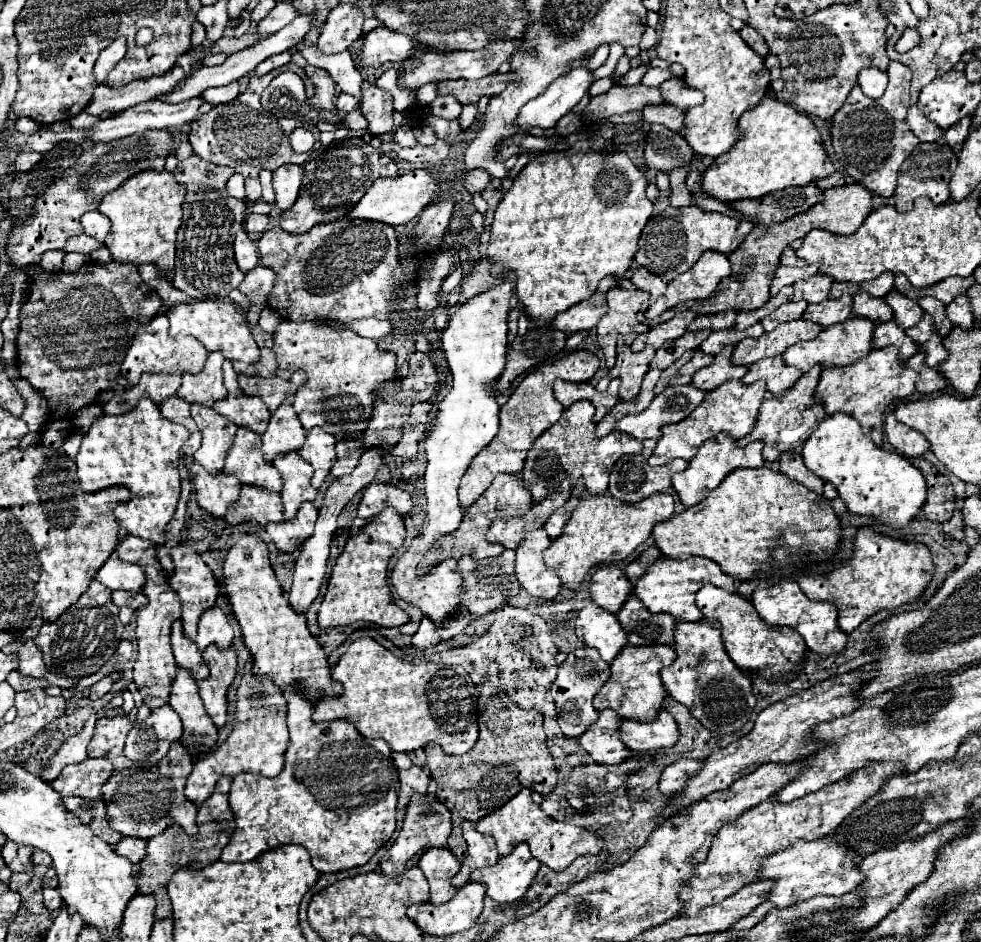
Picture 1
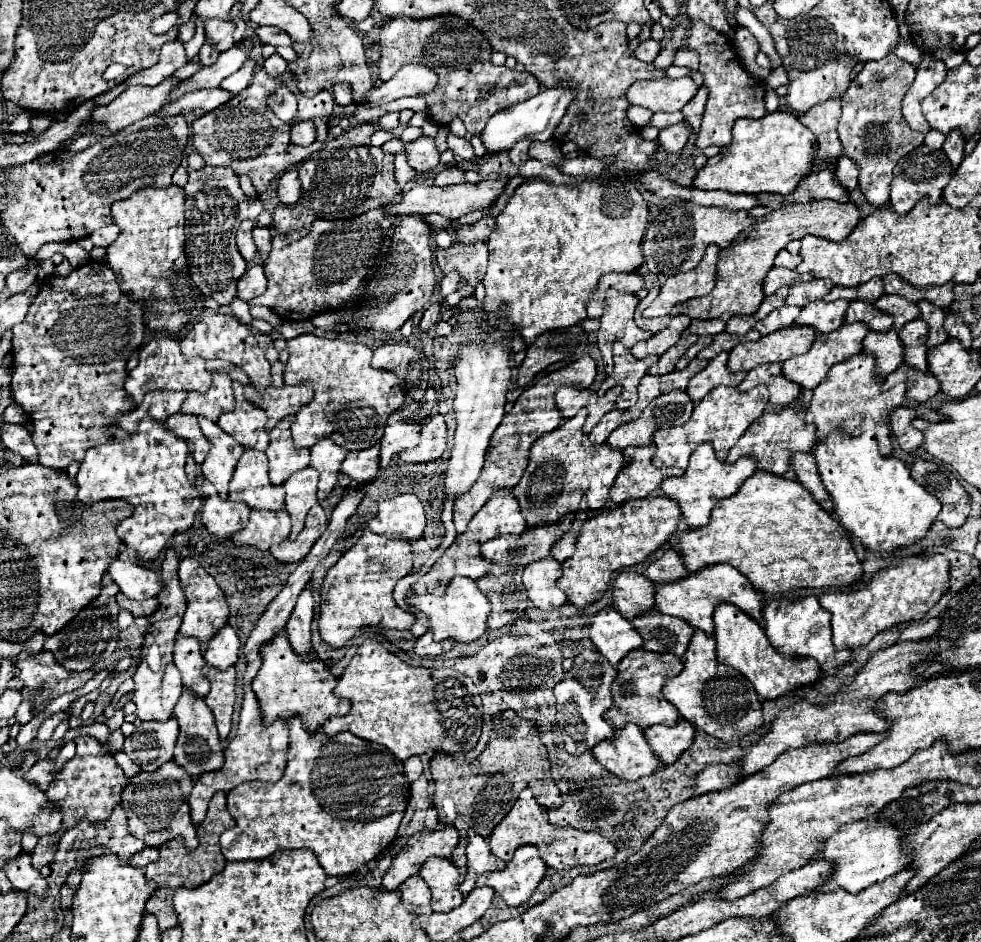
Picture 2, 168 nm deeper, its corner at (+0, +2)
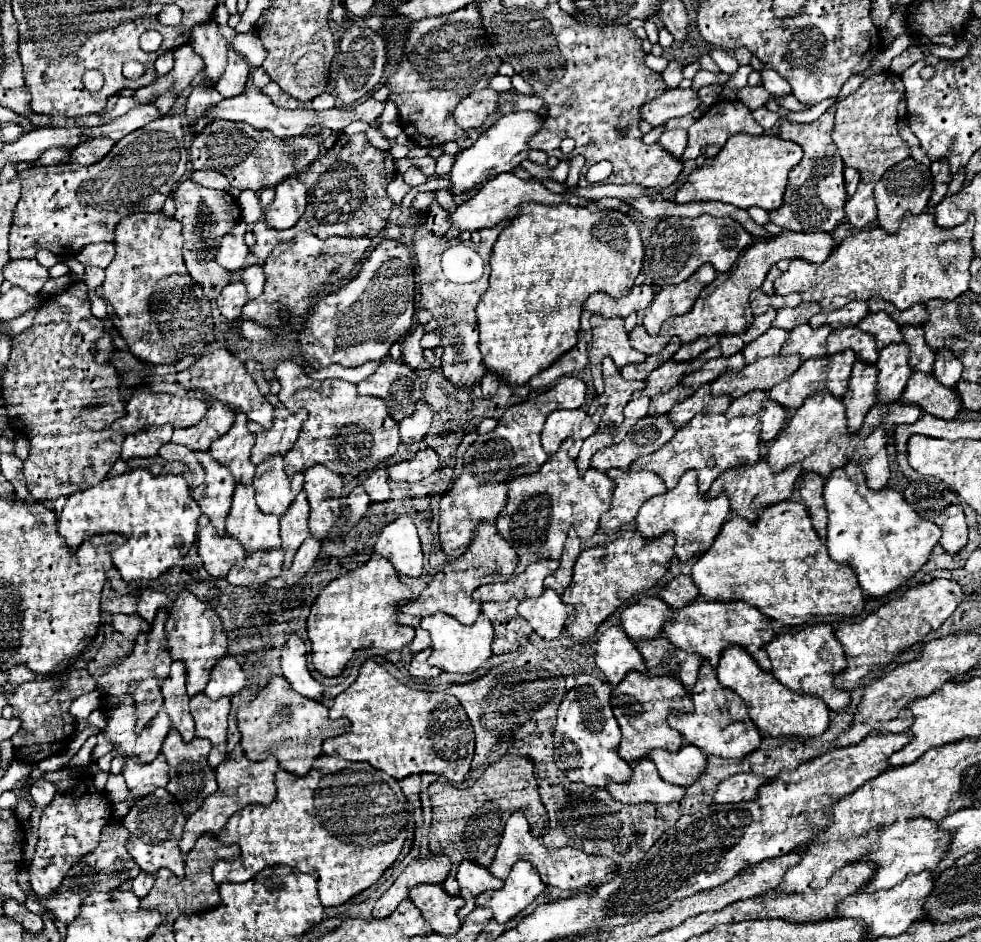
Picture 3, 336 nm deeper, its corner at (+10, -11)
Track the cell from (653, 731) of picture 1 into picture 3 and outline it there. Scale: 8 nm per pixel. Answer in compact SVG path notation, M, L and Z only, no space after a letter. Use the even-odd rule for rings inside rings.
M690 744L682 746L676 752L650 750L648 756L654 760L660 778L678 786L688 786L706 768L706 754L702 754L702 750Z

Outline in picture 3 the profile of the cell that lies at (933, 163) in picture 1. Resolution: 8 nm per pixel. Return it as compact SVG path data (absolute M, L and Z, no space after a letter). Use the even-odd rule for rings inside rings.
M906 158L904 162L892 166L882 180L876 184L874 188L874 198L876 198L876 206L878 206L878 222L886 232L896 232L904 214L912 212L912 214L922 214L928 206L928 200L932 196L932 172L928 166L916 162L914 158Z

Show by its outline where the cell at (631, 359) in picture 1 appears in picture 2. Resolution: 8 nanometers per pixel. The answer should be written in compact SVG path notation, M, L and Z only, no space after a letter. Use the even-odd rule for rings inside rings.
M620 341L614 343L614 373L606 377L606 381L600 387L600 395L604 395L610 387L620 385L622 393L616 399L618 409L630 409L636 403L636 387L640 379L646 375L648 367L654 365L658 357L646 357L646 359L634 359L632 353L620 345Z

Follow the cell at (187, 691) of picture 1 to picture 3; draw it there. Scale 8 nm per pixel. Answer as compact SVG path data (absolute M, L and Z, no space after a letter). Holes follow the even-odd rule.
M174 728L168 732L168 736L164 740L162 752L166 754L166 760L170 766L170 780L166 784L166 790L170 794L174 794L174 798L180 802L180 806L186 814L192 814L198 806L202 806L202 800L216 790L216 778L214 778L214 772L210 772L212 768L208 766L208 760L206 760L210 748L212 748L212 744L202 738L192 738L190 742L184 742L182 736L178 734L178 730L174 730Z

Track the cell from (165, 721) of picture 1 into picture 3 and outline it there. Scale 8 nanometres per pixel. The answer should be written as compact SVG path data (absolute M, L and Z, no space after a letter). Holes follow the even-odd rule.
M160 752L156 760L152 762L140 762L136 756L128 756L124 762L124 778L128 788L134 792L134 796L146 796L152 790L166 786L168 782L168 762L164 754Z

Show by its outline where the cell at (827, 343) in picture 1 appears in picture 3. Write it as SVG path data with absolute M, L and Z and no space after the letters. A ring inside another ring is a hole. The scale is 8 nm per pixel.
M844 350L844 352L838 352L838 354L826 354L822 358L808 358L808 360L802 362L802 366L790 378L786 378L778 386L774 386L768 392L768 398L786 406L786 408L794 408L794 410L800 408L802 402L806 400L806 396L814 394L814 390L828 388L832 394L838 394L838 398L842 398L844 392L846 392L848 380L850 380L850 370L852 370L854 360L856 360L856 354L852 354L852 350Z

